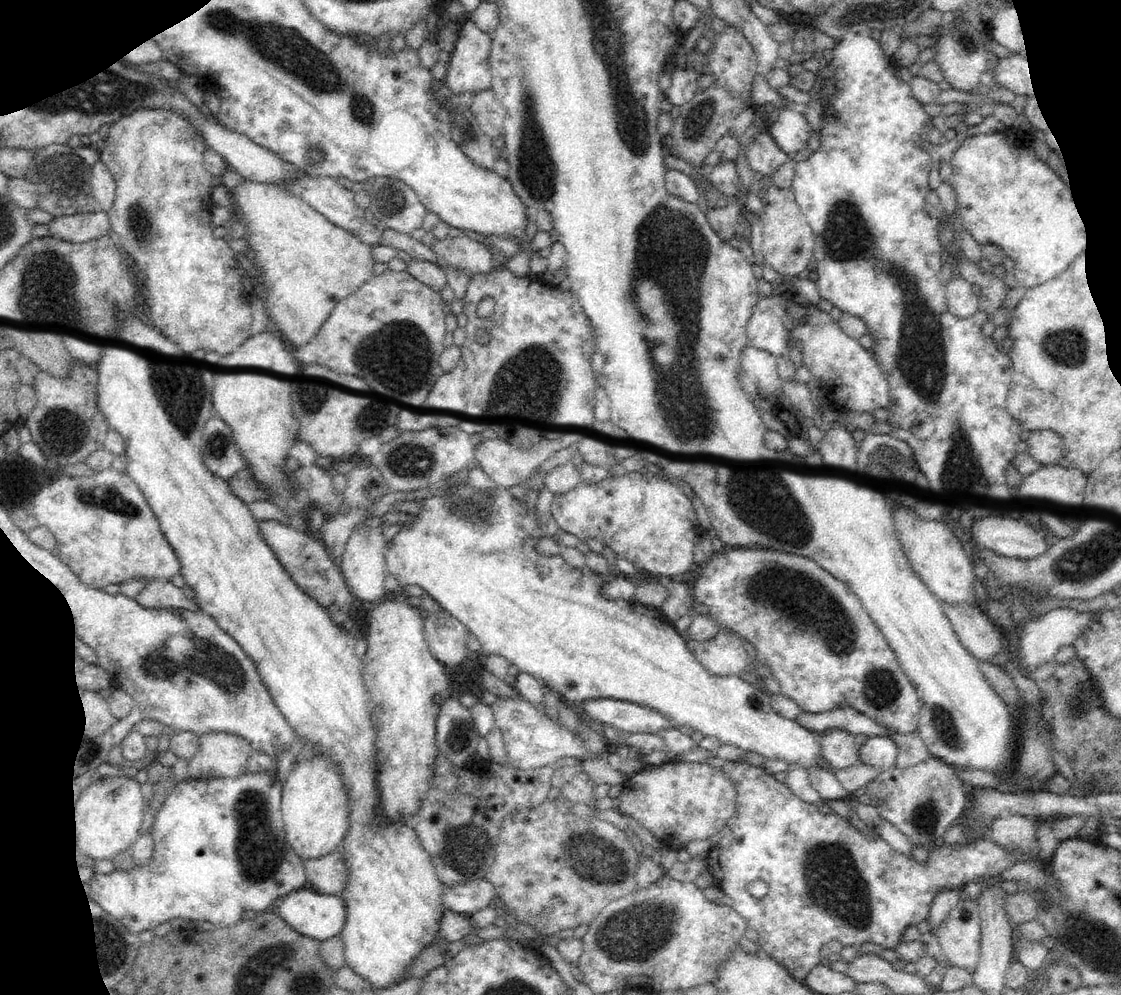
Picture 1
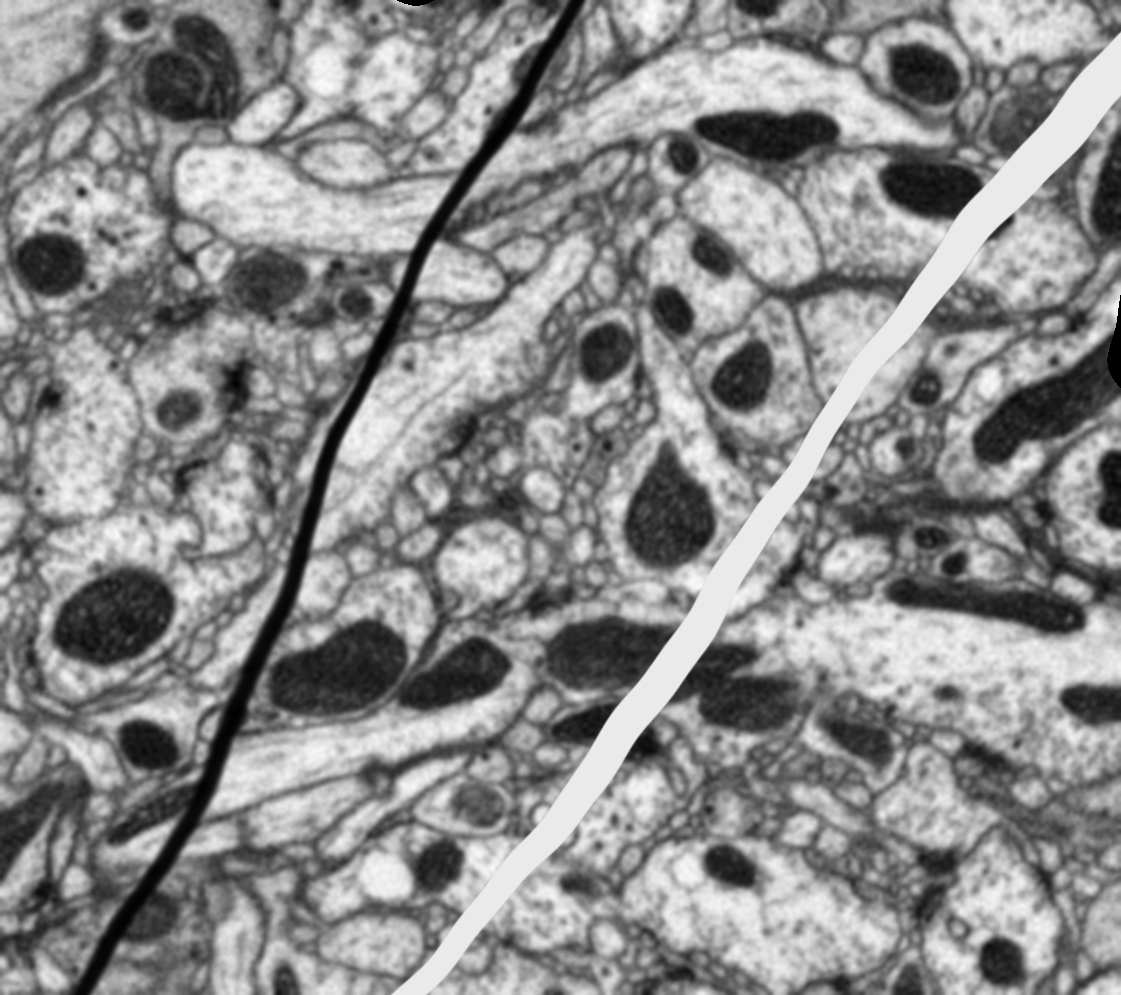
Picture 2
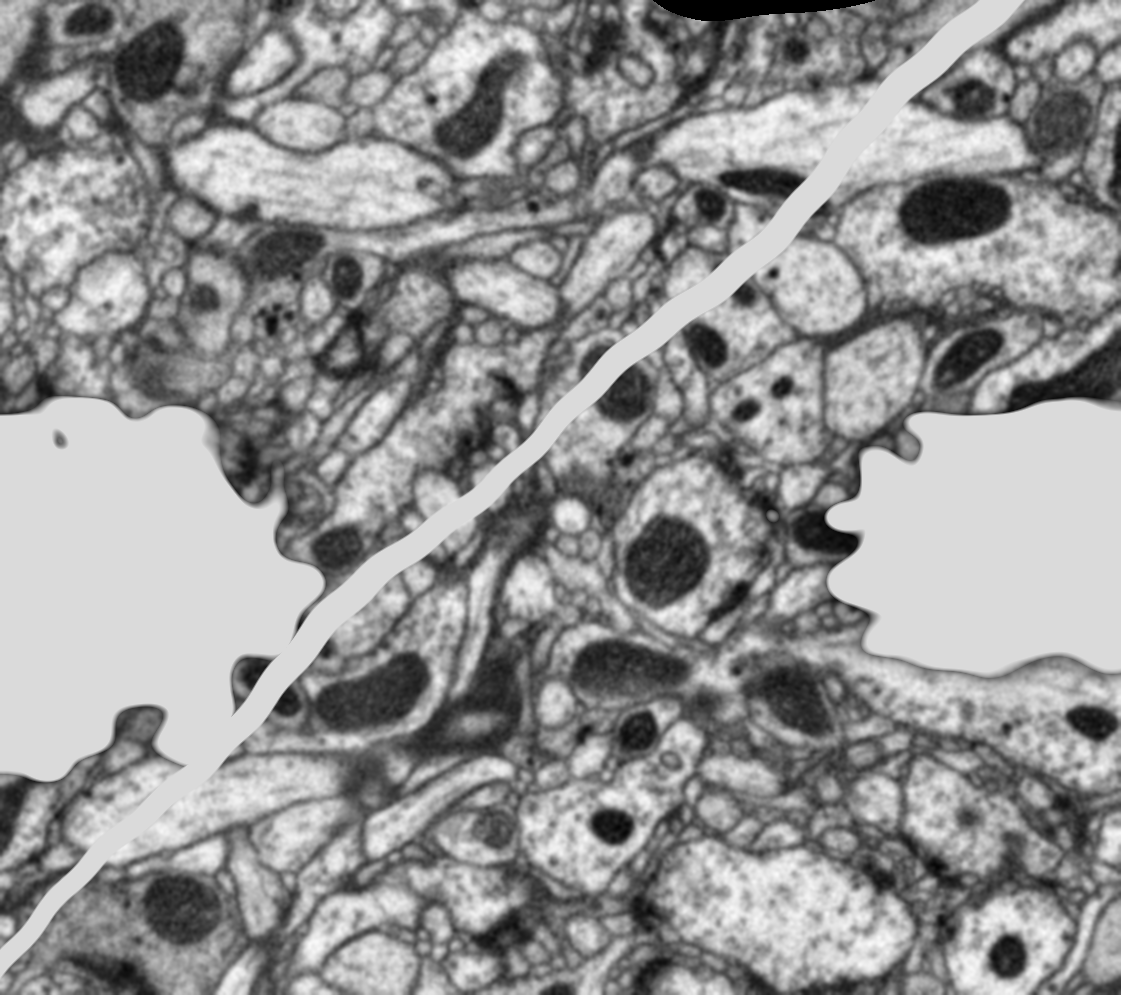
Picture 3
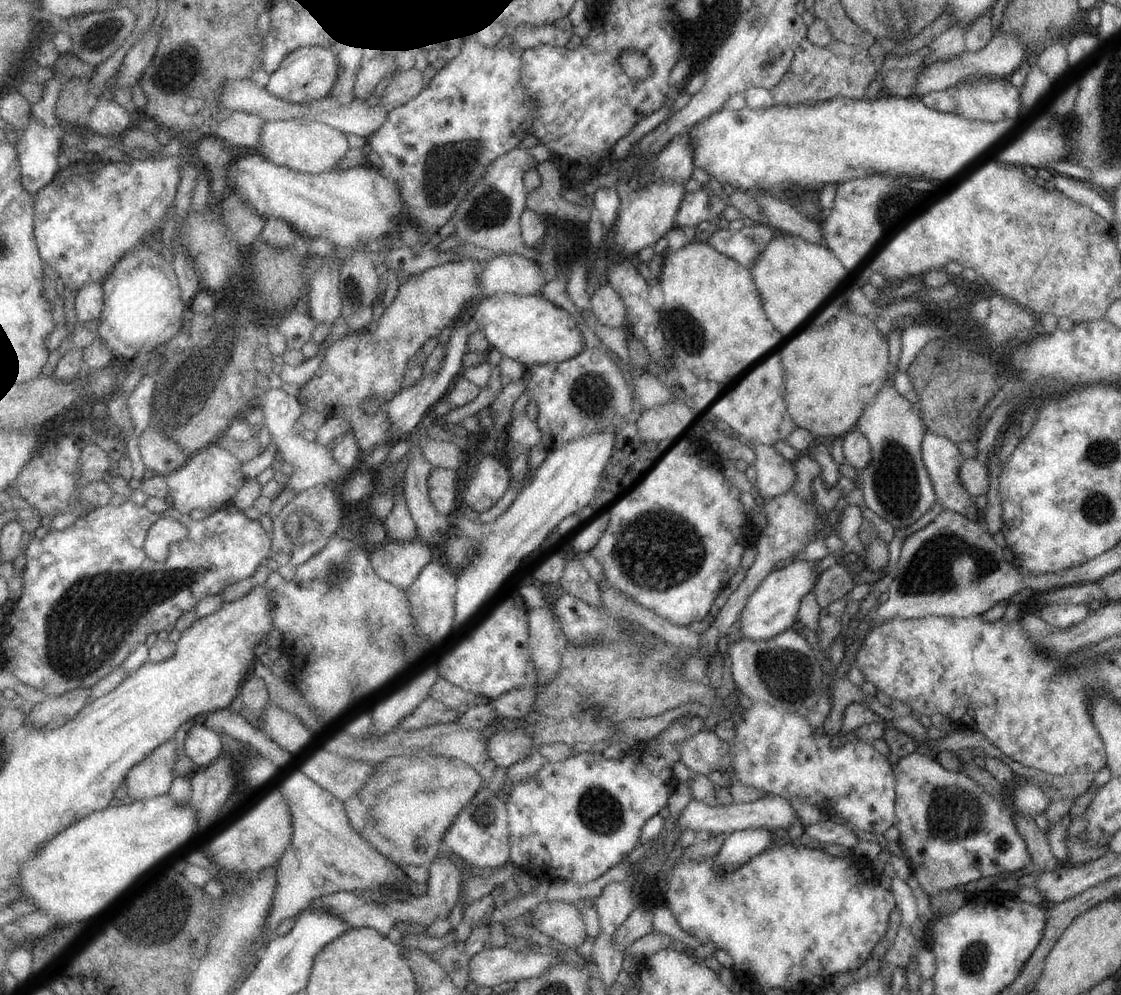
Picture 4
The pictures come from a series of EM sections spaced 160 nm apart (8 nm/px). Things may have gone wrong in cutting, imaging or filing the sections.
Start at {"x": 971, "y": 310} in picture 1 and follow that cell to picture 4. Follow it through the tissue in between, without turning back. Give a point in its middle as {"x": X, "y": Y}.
{"x": 562, "y": 921}

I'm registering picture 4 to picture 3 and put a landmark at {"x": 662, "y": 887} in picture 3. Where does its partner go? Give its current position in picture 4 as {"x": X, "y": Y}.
{"x": 656, "y": 880}

